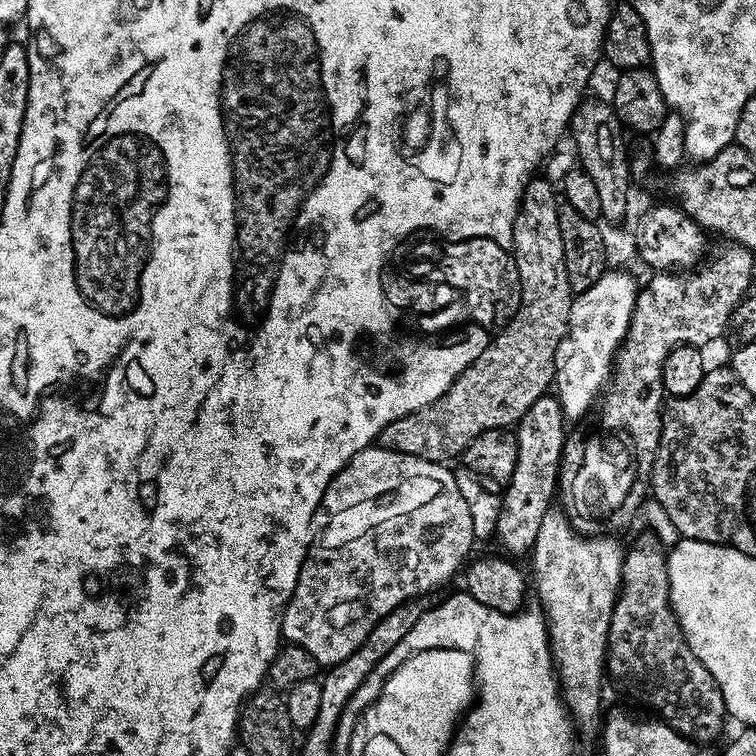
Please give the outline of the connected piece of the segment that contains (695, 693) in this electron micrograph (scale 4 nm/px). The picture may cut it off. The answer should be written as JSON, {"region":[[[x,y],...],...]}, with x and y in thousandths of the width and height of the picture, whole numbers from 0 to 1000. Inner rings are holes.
{"region":[[[848,708],[841,721],[825,731],[823,749],[823,771],[820,786],[815,790],[815,804],[810,808],[810,821],[804,835],[804,861],[802,864],[802,889],[820,905],[836,910],[847,926],[858,926],[868,937],[874,937],[882,948],[881,956],[901,974],[917,981],[942,979],[952,968],[960,954],[958,917],[947,905],[947,898],[918,870],[907,866],[905,839],[888,803],[884,786],[884,749],[881,730],[872,714],[861,708]]]}

